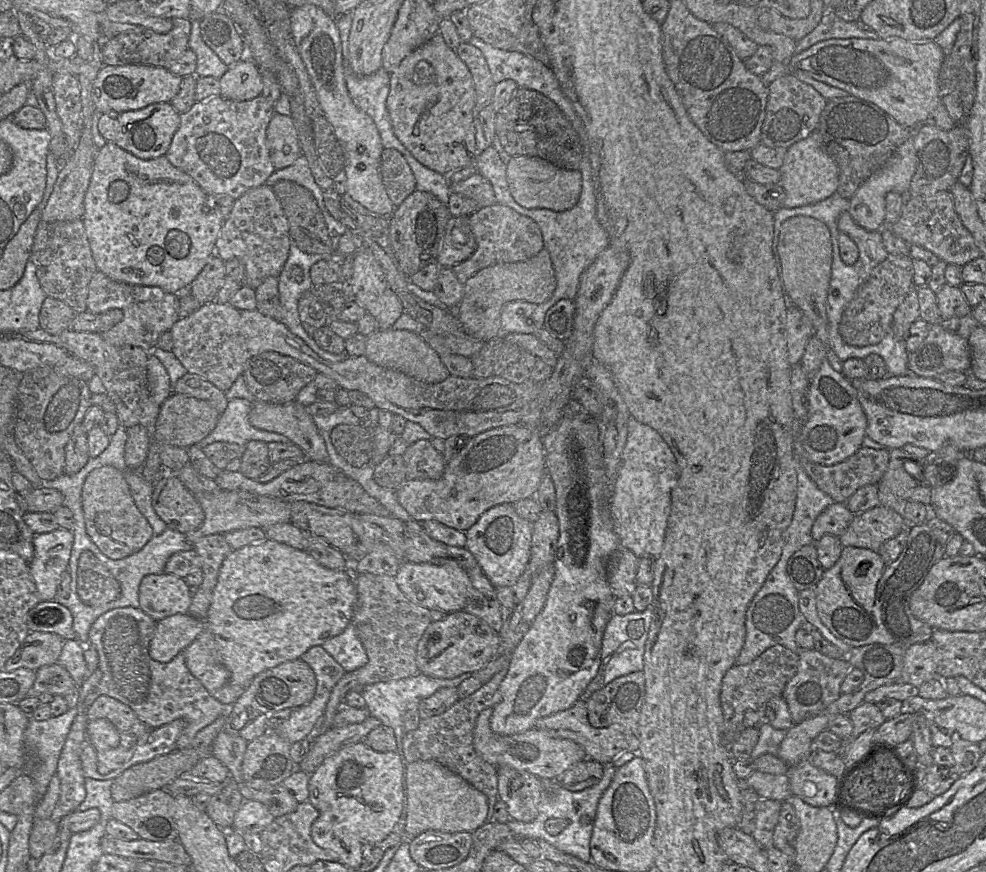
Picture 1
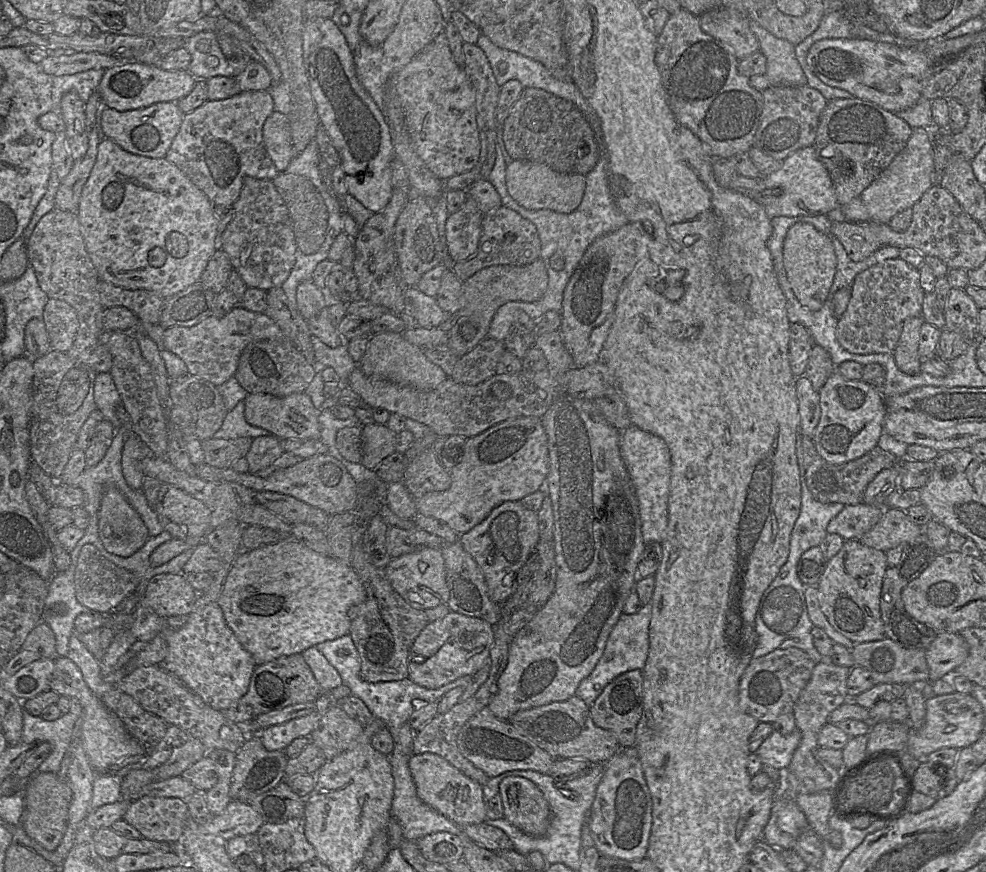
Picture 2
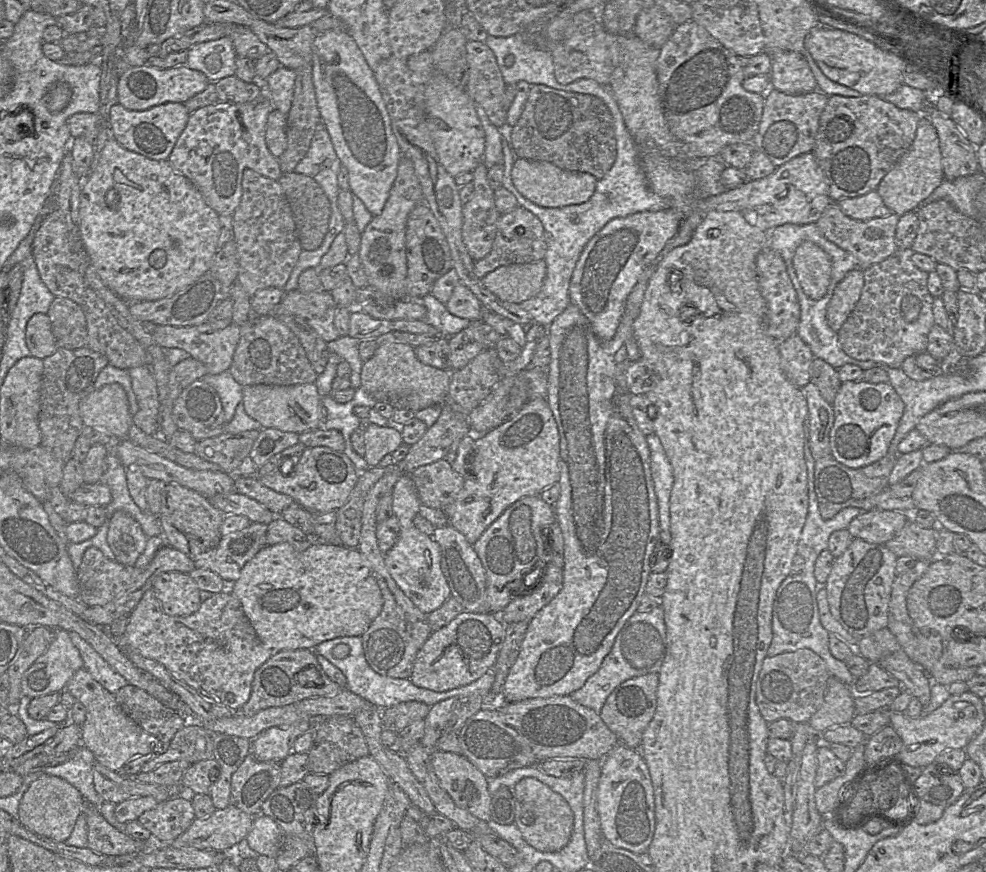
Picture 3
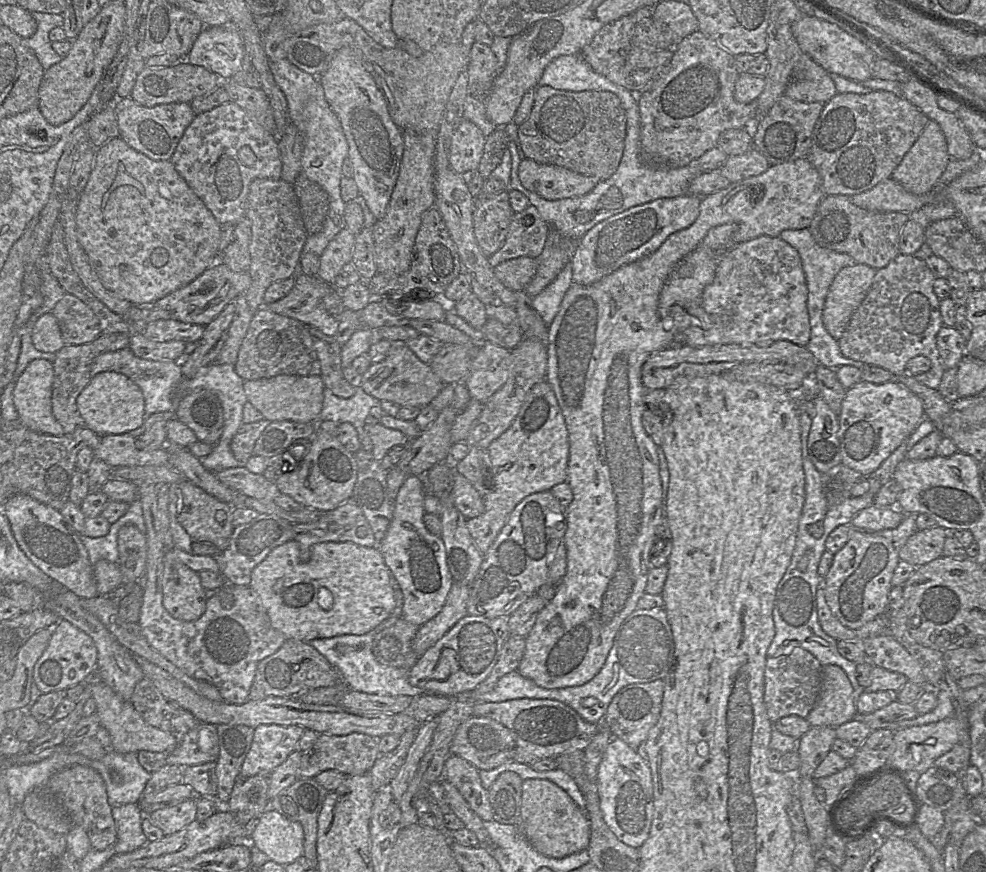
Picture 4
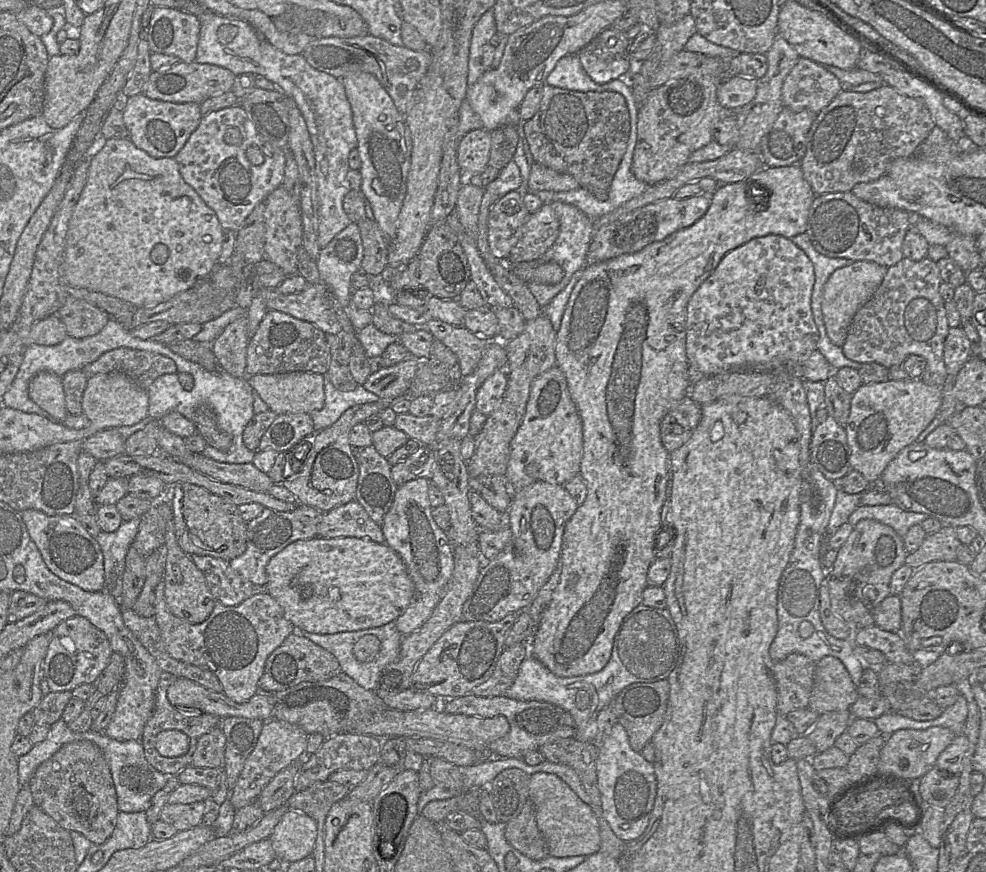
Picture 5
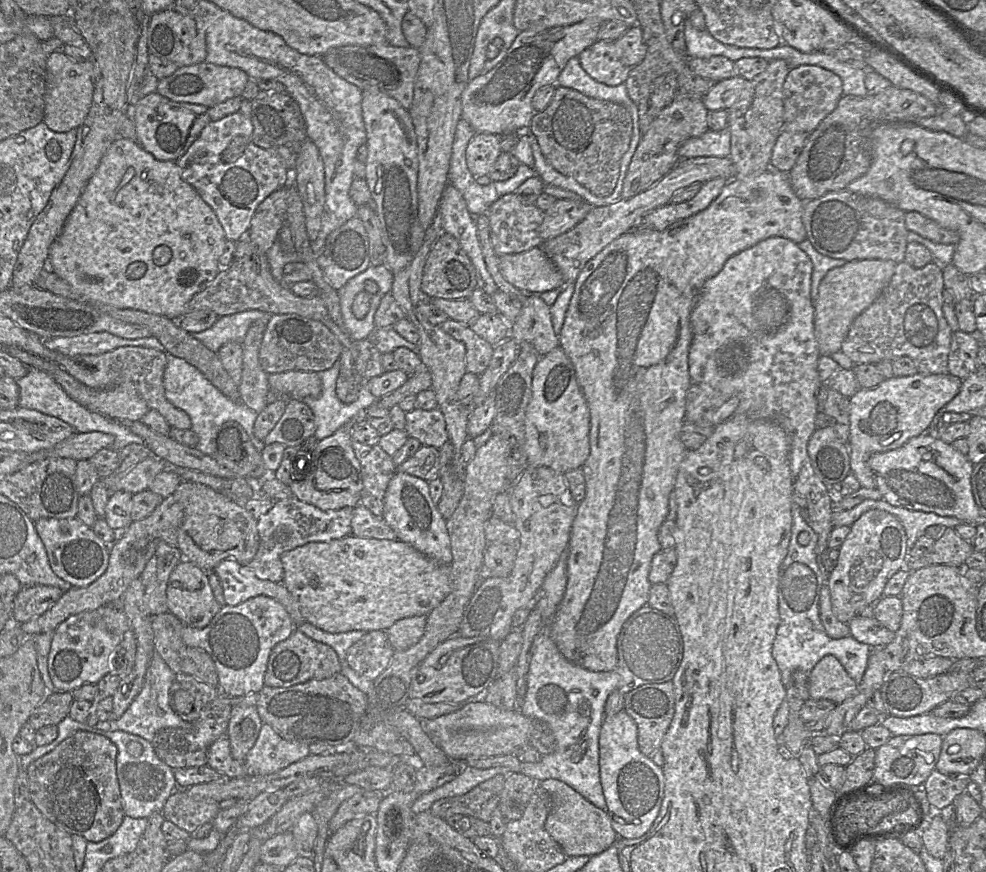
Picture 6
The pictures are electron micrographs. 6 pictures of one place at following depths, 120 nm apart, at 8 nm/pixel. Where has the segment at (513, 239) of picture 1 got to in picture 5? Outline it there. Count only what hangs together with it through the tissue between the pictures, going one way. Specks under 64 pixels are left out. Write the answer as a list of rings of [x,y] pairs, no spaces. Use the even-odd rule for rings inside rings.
[[[544,204],[537,212],[530,214],[519,241],[511,250],[505,263],[507,265],[514,265],[537,260],[555,243],[559,232],[560,222],[555,211],[549,204]]]

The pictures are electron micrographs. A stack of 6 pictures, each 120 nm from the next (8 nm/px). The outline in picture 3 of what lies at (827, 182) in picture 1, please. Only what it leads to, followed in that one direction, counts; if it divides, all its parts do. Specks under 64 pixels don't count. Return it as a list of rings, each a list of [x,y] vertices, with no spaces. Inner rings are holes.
[[[813,152],[806,153],[777,167],[765,178],[748,181],[736,188],[698,201],[697,208],[682,220],[678,233],[666,243],[662,255],[689,243],[705,214],[710,211],[741,212],[750,224],[770,232],[787,223],[798,225],[816,223],[832,202],[834,201],[829,194],[827,179]]]

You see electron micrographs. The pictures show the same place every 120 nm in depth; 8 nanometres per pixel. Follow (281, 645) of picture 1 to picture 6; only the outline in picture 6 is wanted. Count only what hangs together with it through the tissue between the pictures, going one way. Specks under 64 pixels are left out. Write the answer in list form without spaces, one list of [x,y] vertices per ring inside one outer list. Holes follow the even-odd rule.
[[[351,534],[299,546],[283,553],[281,562],[284,569],[282,583],[298,602],[305,622],[329,633],[386,631],[402,618],[428,615],[451,590],[450,565],[440,564],[400,540],[361,538]]]

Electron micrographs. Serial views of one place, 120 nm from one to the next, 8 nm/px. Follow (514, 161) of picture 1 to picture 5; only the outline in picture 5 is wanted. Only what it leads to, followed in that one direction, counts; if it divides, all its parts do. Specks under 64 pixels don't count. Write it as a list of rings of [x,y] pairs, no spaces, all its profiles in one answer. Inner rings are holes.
[[[538,163],[530,166],[530,175],[526,182],[531,191],[565,192],[580,187],[577,180],[569,174],[555,171]]]

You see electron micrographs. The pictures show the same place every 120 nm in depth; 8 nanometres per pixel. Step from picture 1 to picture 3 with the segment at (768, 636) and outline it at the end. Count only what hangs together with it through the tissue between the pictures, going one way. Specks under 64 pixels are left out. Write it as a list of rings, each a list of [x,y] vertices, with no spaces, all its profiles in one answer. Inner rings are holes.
[[[801,546],[800,553],[808,556],[805,564],[803,558],[794,556],[793,564],[799,565],[796,571],[790,571],[777,589],[773,609],[772,609],[772,640],[767,650],[767,656],[772,657],[784,652],[793,652],[800,648],[808,648],[819,655],[825,662],[830,674],[847,684],[853,692],[855,678],[848,670],[844,661],[832,656],[829,650],[829,633],[822,626],[819,620],[817,607],[818,582],[814,576],[814,566],[820,553],[815,553],[812,549]]]

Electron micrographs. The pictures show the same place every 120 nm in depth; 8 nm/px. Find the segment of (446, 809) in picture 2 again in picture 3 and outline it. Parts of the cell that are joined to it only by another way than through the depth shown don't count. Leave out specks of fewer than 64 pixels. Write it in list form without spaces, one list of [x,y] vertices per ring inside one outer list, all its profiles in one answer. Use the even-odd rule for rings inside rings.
[[[433,750],[430,759],[440,786],[454,803],[482,821],[491,820],[487,777],[460,754]]]

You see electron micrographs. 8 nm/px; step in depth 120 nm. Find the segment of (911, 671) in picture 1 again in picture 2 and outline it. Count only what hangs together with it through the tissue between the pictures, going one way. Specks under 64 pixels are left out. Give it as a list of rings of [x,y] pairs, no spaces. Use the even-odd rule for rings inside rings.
[[[937,633],[934,641],[925,650],[929,667],[928,682],[950,678],[967,655],[968,645],[960,634]]]

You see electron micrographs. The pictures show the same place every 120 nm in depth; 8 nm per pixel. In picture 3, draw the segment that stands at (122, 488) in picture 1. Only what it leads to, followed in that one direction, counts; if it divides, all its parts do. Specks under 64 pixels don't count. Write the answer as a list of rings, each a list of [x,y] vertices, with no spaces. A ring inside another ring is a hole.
[[[118,510],[109,519],[107,542],[119,563],[133,567],[147,541],[140,523],[129,513]]]

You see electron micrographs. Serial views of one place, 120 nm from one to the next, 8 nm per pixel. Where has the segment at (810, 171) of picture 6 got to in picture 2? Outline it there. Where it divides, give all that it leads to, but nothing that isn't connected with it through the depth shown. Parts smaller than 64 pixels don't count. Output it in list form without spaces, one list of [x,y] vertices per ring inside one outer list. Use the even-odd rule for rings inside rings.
[[[836,98],[827,102],[823,110],[814,142],[817,158],[824,164],[834,185],[839,205],[849,203],[859,197],[879,174],[889,166],[897,154],[905,147],[913,128],[899,115],[885,110],[879,105],[860,98]]]

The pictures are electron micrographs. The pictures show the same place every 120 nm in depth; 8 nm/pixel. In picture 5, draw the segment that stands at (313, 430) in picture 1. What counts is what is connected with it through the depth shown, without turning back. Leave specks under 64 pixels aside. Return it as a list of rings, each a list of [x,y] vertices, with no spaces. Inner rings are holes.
[[[289,372],[247,376],[247,382],[277,415],[312,413],[324,405],[324,376],[313,372]]]

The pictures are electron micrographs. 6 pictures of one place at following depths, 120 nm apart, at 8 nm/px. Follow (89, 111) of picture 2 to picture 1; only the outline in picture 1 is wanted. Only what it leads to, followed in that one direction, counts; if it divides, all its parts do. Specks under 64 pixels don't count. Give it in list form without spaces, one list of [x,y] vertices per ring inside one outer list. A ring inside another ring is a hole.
[[[84,118],[80,143],[76,150],[70,154],[66,166],[59,172],[53,191],[42,211],[42,221],[55,222],[82,219],[84,198],[89,186],[97,151],[92,135],[92,118]]]

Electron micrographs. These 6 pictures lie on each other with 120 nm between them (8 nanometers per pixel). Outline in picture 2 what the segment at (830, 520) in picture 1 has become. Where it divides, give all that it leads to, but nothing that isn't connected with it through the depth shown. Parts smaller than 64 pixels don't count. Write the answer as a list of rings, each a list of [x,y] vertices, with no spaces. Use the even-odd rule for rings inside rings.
[[[865,503],[845,505],[827,526],[827,533],[836,533],[844,540],[860,540],[881,518],[884,506]]]

